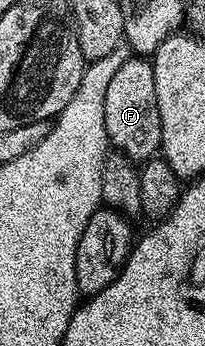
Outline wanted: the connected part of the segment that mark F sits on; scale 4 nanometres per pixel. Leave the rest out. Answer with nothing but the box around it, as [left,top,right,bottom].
[104,57,162,165]

